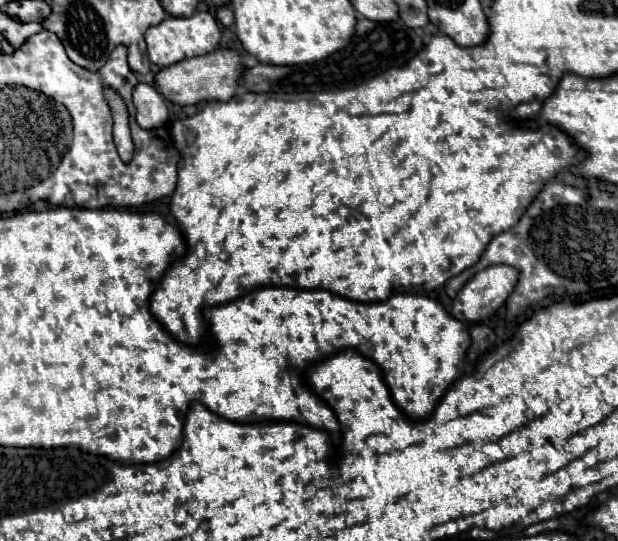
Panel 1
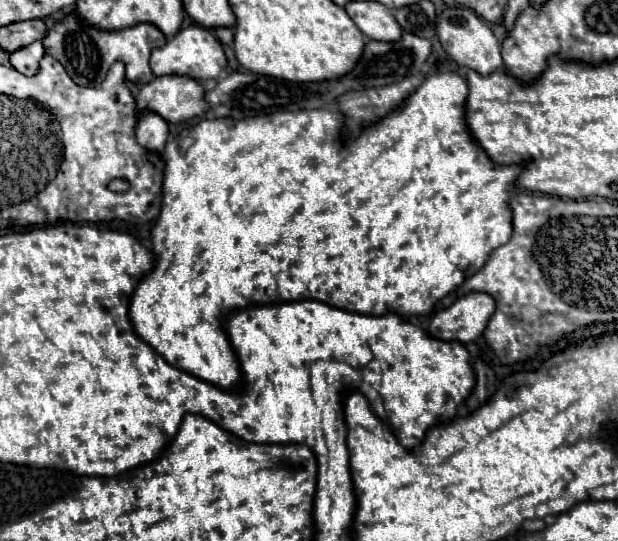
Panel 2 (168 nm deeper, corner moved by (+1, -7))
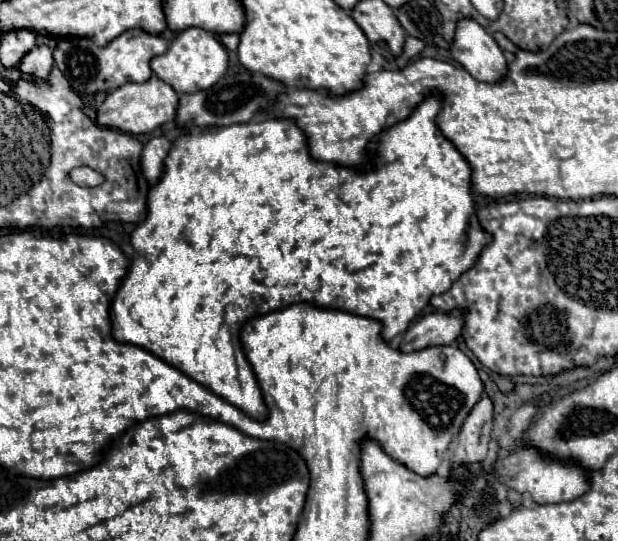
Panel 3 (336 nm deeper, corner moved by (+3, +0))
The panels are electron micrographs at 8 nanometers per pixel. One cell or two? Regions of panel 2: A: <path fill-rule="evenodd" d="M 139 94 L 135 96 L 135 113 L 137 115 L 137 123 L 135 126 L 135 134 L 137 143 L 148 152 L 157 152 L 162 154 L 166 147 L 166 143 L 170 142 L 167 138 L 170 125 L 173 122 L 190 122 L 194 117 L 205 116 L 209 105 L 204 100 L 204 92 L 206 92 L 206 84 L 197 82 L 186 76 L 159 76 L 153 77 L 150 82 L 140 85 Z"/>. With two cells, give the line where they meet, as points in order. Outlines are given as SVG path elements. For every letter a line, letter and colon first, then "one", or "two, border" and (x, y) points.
A: two, border (137, 116), (142, 111), (154, 111), (170, 124)

